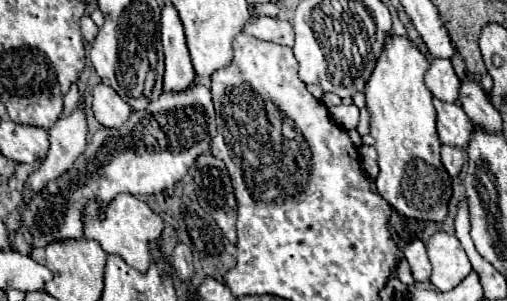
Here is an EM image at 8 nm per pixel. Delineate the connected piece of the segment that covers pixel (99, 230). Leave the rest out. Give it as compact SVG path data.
M119 194L115 200L111 200L107 206L105 220L97 218L97 204L87 206L85 238L97 240L107 254L121 256L129 266L133 266L139 272L149 270L149 266L151 266L149 244L151 242L161 244L161 234L163 234L163 218L155 210L151 210L147 202L135 198L133 194Z

